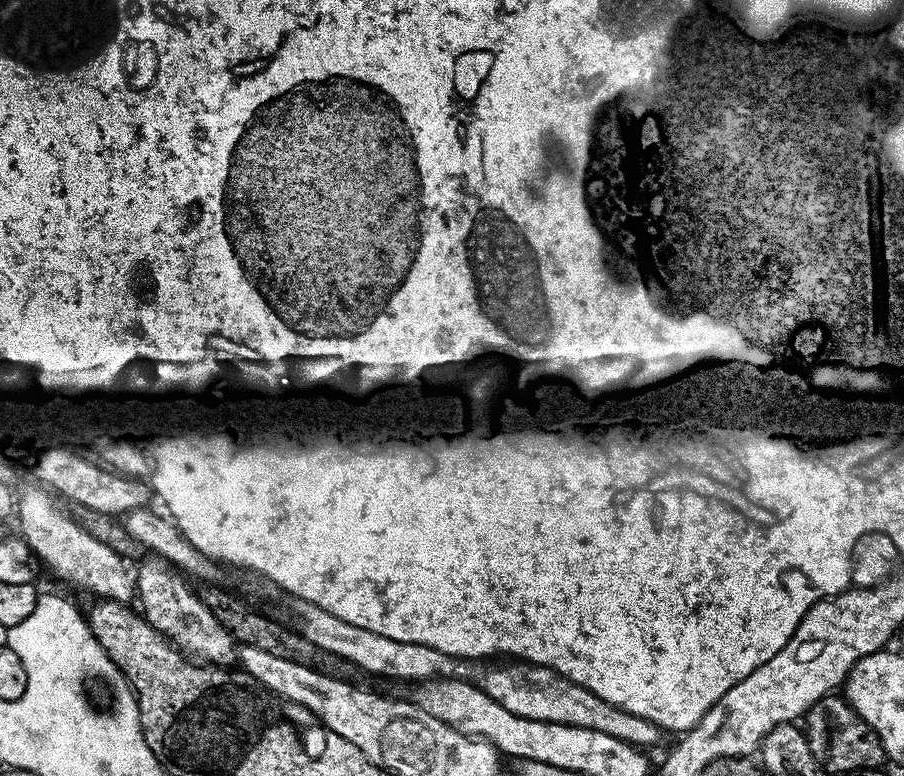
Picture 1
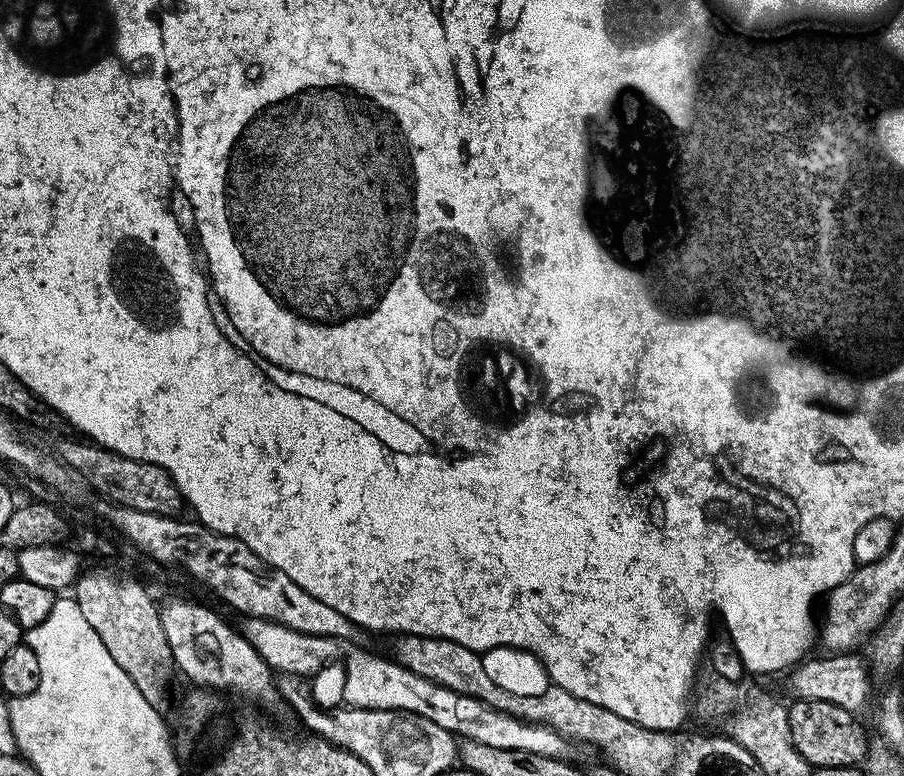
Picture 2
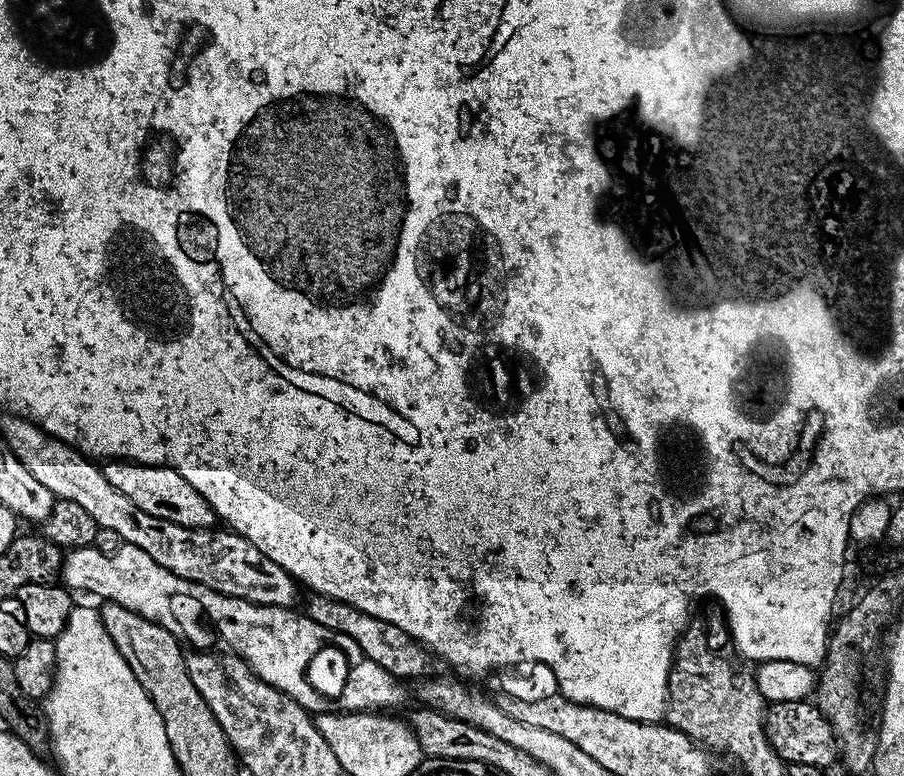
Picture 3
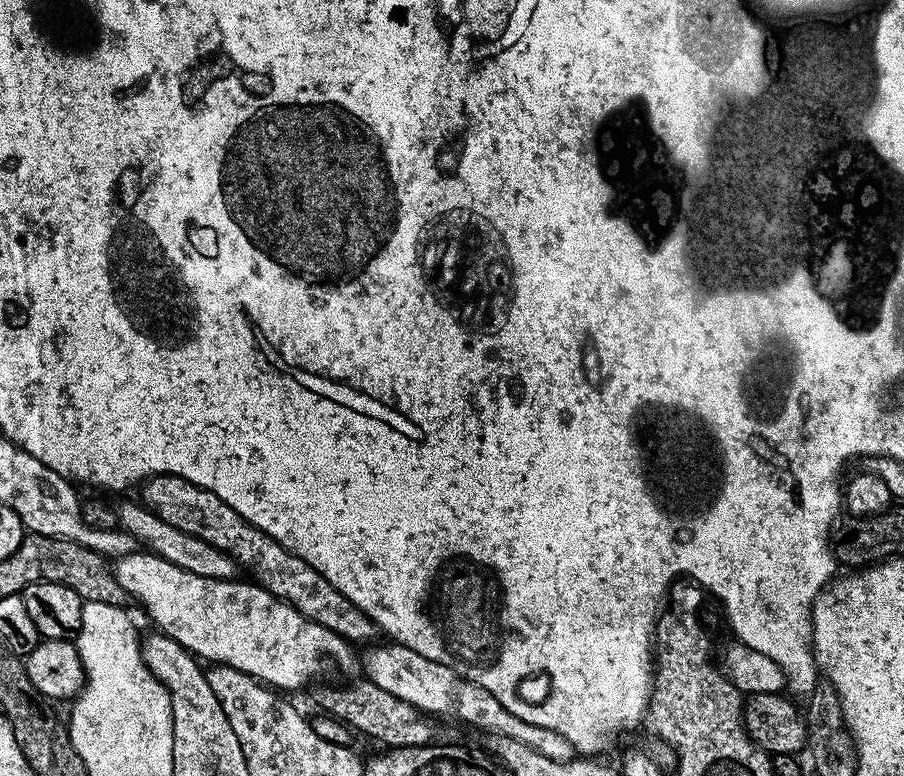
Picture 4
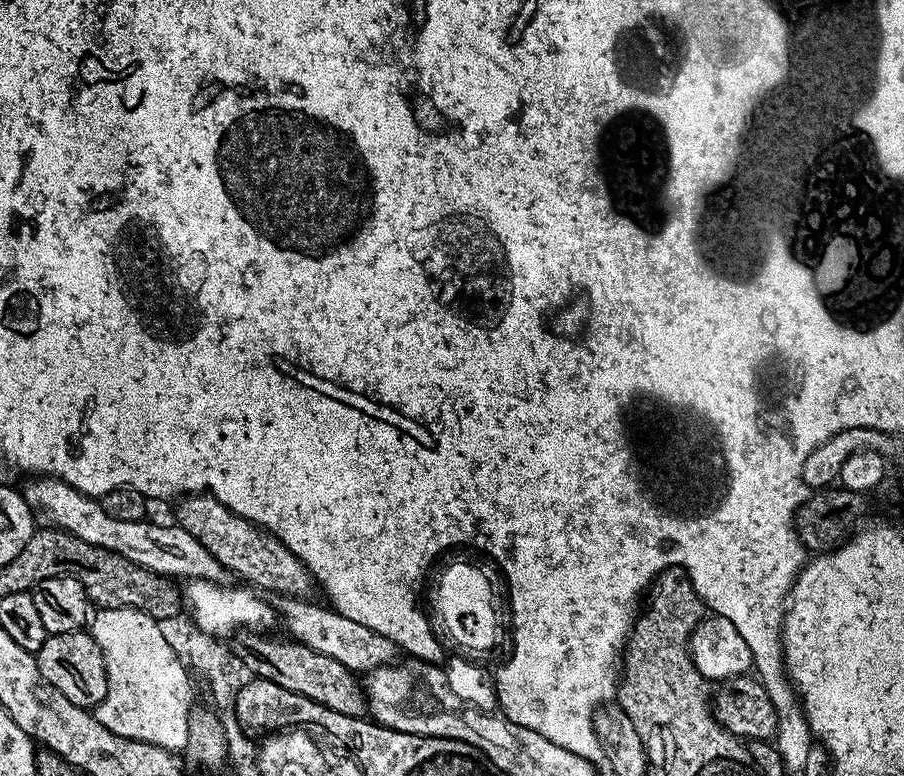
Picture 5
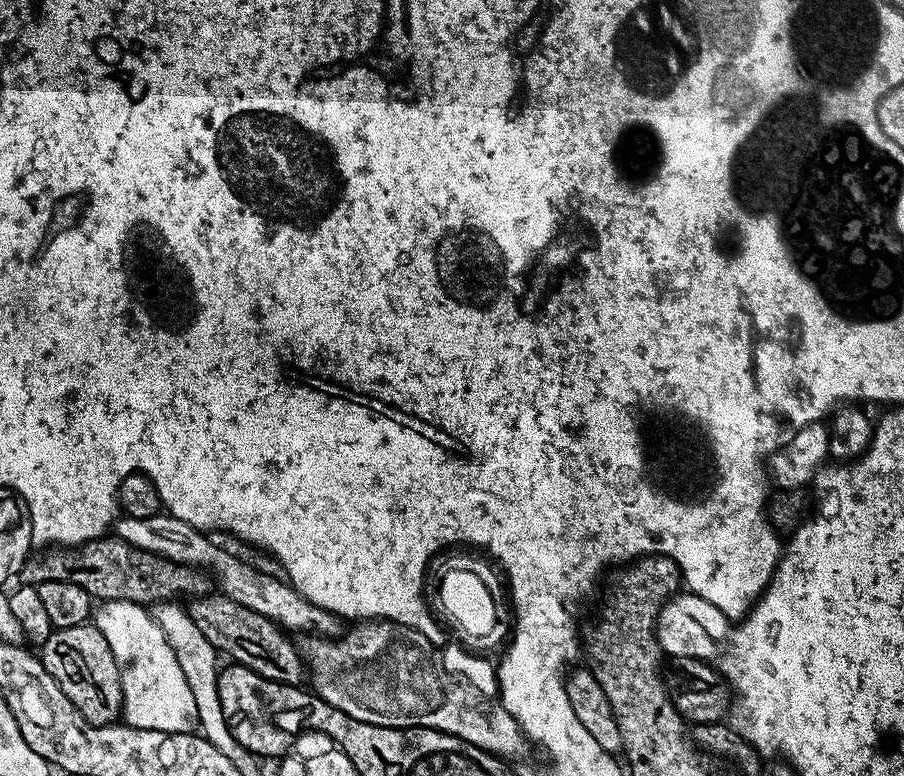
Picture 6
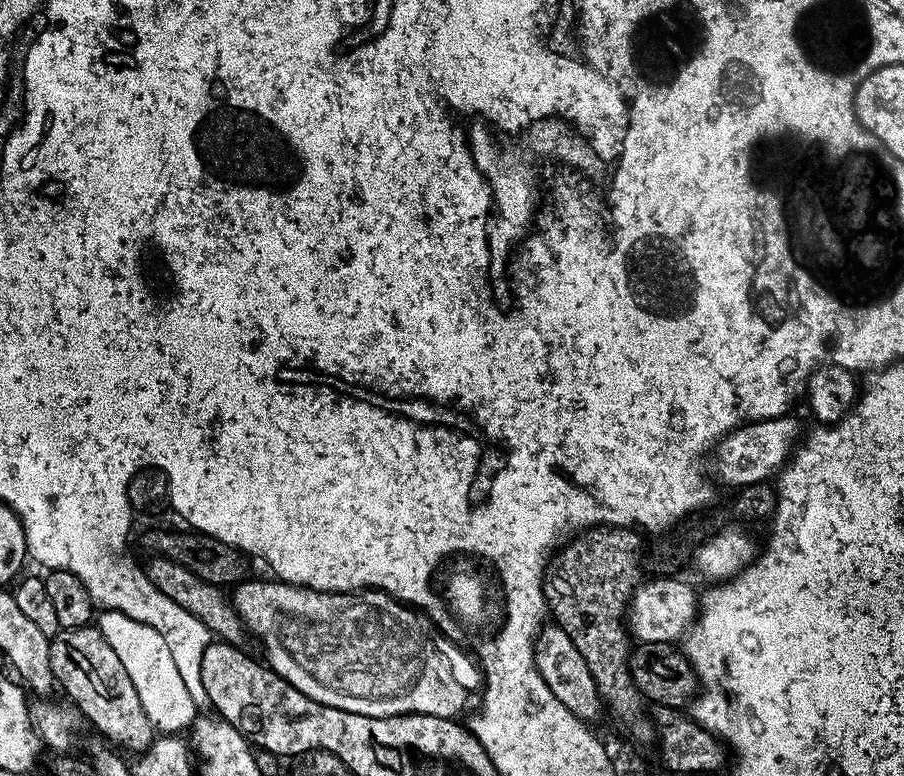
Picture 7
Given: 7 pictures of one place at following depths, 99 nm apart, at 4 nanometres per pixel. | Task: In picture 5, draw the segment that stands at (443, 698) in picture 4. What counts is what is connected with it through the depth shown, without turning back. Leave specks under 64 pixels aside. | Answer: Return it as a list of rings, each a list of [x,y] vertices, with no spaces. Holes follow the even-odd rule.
[[[276,596],[274,600],[275,613],[279,623],[289,637],[310,646],[310,650],[318,650],[318,654],[326,654],[326,658],[334,658],[342,662],[355,674],[367,674],[391,665],[397,659],[398,649],[390,638],[378,634],[378,630],[370,630],[370,626],[362,626],[362,622],[354,622],[354,618],[346,618],[331,607],[311,604],[313,601],[298,596]]]

